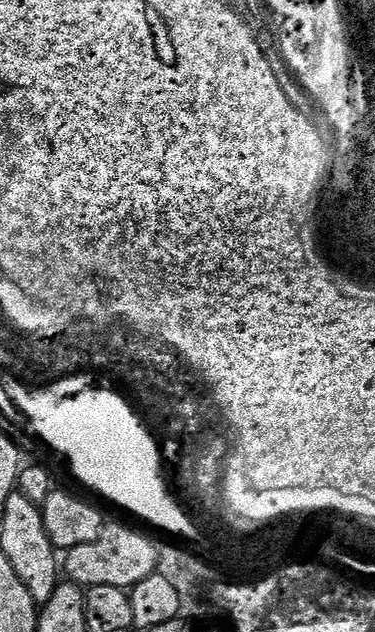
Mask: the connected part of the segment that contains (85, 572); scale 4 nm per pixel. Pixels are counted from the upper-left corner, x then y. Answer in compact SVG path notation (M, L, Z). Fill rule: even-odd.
M109 525L90 544L78 544L78 548L67 551L62 558L62 570L67 581L81 588L89 586L117 586L128 590L136 586L146 576L157 573L156 546L144 534L131 530L128 526Z

